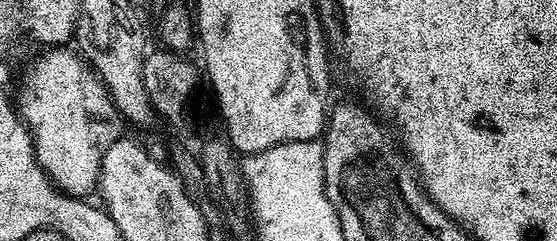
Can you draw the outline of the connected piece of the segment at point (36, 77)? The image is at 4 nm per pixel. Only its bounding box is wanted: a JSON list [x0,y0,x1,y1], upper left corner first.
[18,45,122,197]

